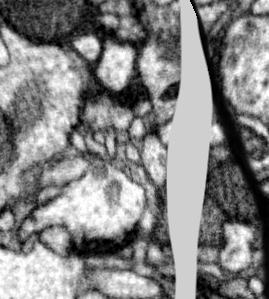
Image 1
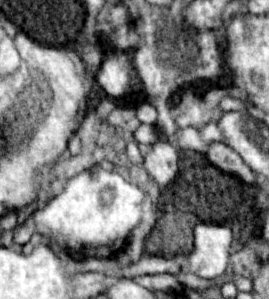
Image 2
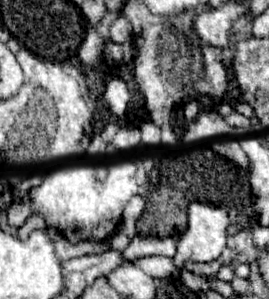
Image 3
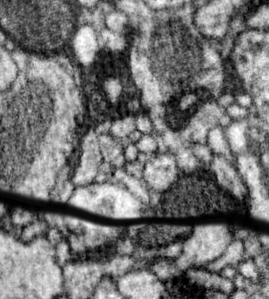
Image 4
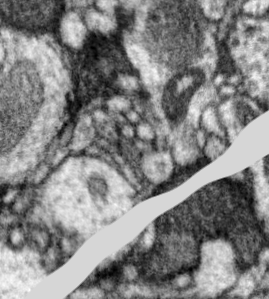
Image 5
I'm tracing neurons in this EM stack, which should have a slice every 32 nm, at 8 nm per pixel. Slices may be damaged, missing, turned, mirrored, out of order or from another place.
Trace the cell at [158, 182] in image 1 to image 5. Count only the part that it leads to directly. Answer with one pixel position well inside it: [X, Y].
[159, 168]

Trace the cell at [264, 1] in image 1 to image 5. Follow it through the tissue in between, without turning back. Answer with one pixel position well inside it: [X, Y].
[261, 4]

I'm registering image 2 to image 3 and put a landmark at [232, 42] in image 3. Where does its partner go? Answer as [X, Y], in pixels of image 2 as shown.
[228, 23]

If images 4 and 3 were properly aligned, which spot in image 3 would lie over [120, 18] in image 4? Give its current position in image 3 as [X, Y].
[123, 27]

